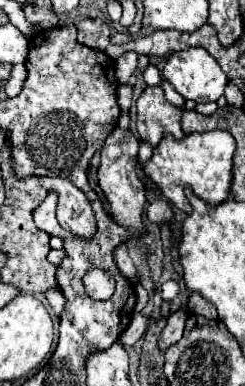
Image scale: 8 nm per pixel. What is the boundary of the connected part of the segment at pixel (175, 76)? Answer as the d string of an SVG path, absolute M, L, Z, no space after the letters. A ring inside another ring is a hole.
M203 48L173 52L163 68L163 76L187 100L215 102L227 86L227 76L219 62Z

